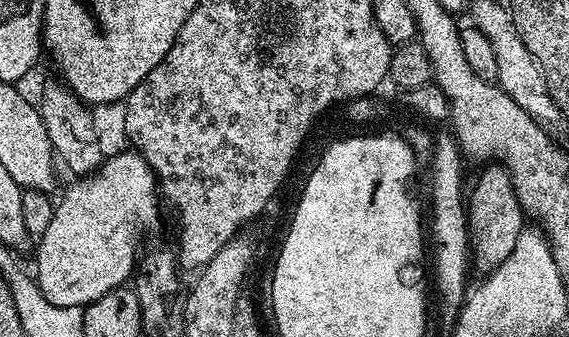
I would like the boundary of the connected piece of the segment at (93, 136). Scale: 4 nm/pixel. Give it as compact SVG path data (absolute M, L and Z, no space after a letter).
M51 80L43 88L43 97L37 100L41 114L41 122L45 122L45 134L49 134L51 149L56 157L72 173L72 177L89 176L99 171L99 165L105 159L103 144L99 141L99 132L95 129L95 120L91 117L92 109L84 104L72 88L60 82Z

